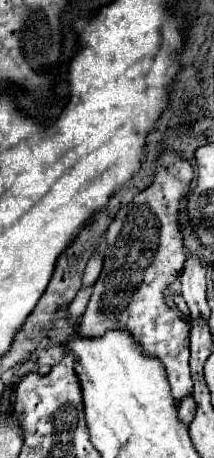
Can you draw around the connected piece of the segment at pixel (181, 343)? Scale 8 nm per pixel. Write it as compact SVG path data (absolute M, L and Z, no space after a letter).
M163 152L157 162L153 184L137 194L131 204L125 204L111 226L107 228L107 248L103 270L93 286L89 304L79 320L77 332L81 336L97 338L107 330L127 330L139 342L143 354L157 356L165 366L171 394L181 402L193 392L189 372L189 332L191 324L171 310L165 302L167 284L173 284L185 264L185 250L177 226L179 200L189 194L193 168L181 160L177 152Z

